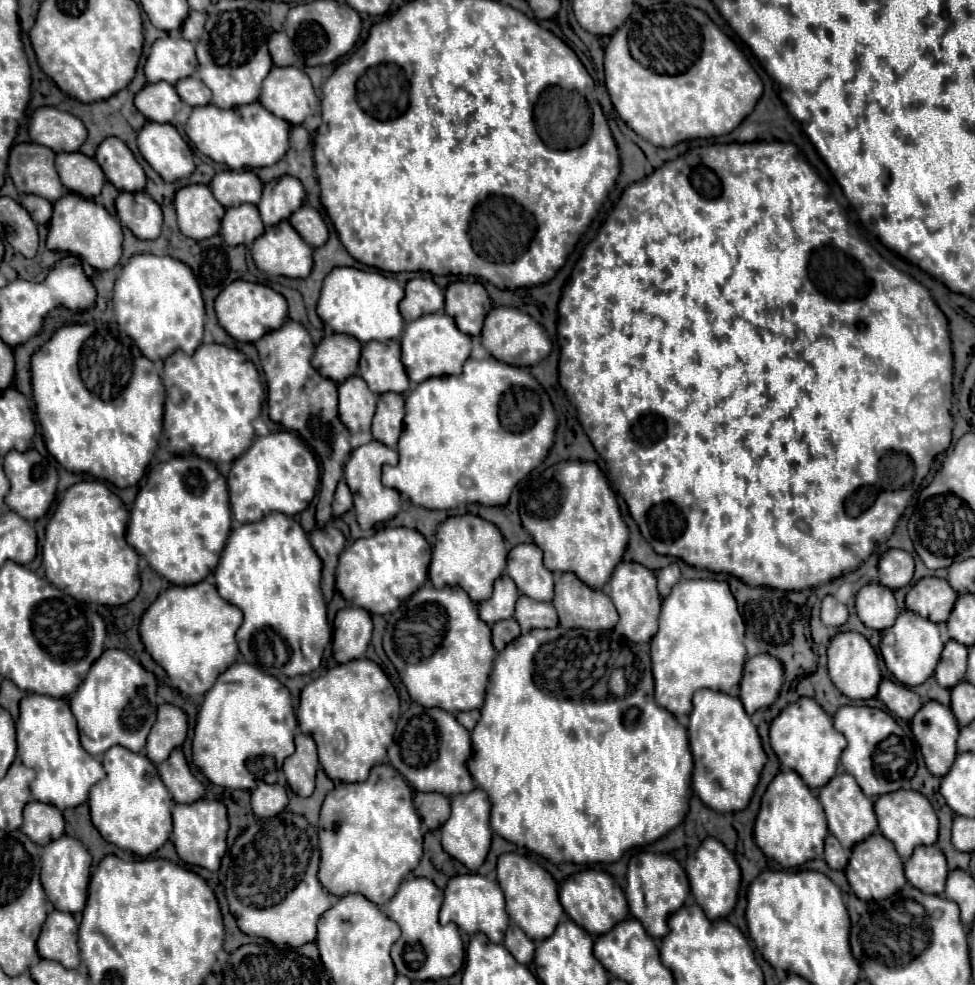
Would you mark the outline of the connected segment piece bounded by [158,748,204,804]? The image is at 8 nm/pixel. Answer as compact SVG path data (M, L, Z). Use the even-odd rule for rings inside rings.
M180 748L172 750L166 762L158 764L158 774L176 802L196 802L204 796L204 786L190 772L188 762Z

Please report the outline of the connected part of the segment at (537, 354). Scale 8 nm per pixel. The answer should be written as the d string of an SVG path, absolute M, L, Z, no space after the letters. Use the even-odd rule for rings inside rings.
M498 306L488 312L480 340L482 340L482 346L494 358L498 358L500 362L506 362L510 366L520 366L520 368L530 368L534 364L538 364L552 350L552 344L544 332L544 328L540 328L538 322L530 314L526 314L518 308L508 308L508 306Z

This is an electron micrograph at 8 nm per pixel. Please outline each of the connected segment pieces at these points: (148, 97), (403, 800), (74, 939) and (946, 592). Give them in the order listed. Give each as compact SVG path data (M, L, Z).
M154 82L146 84L134 98L136 108L152 122L172 122L174 116L182 110L182 100L178 92L168 82Z
M378 764L370 770L370 778L356 784L338 784L326 798L320 810L318 824L320 838L320 870L318 878L322 886L336 896L348 892L362 892L374 904L386 904L398 890L402 878L406 878L422 856L422 824L412 804L412 788L390 764Z
M52 910L38 936L38 952L46 960L60 962L66 968L78 968L78 924L72 914Z
M922 578L906 594L906 608L932 620L946 622L958 594L942 578Z

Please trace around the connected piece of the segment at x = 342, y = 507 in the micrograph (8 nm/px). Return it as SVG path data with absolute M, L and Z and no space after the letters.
M344 480L338 482L338 488L336 488L336 496L334 496L334 502L332 502L332 514L334 516L342 516L346 514L348 510L352 510L352 494L350 494L350 488Z

